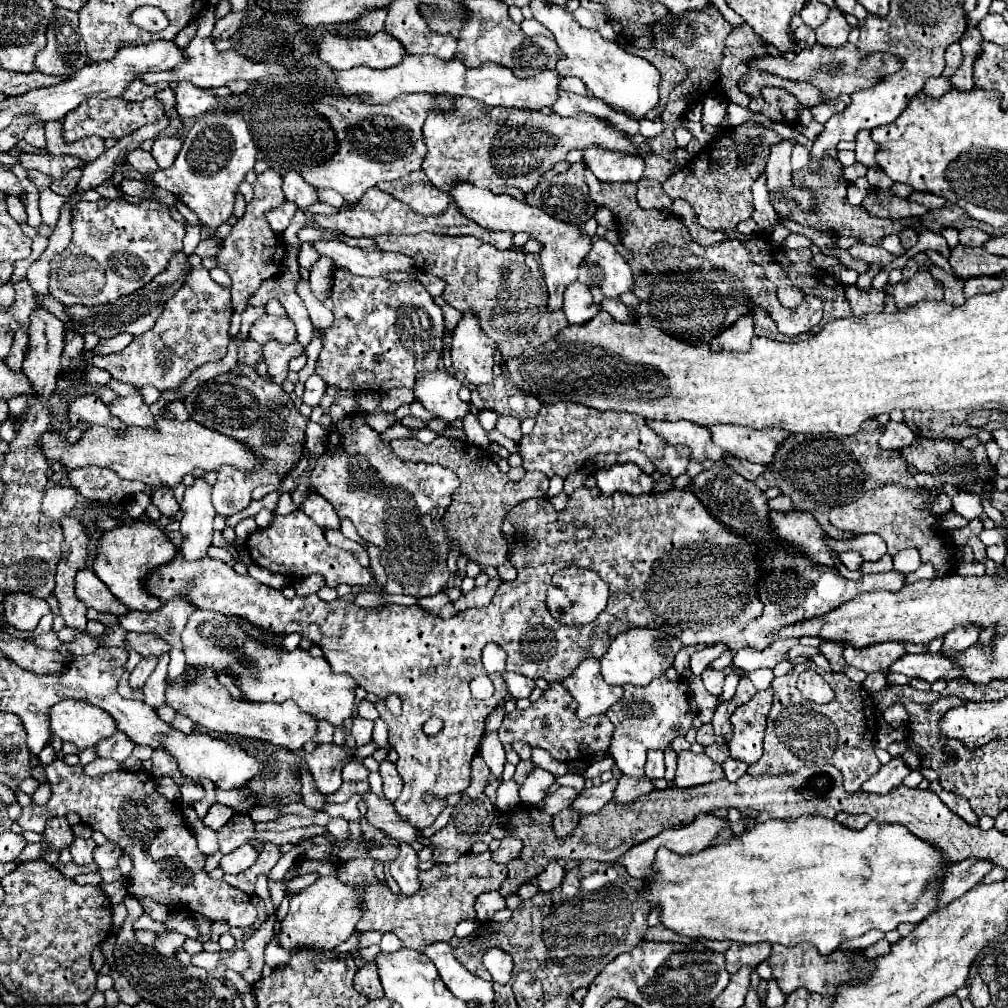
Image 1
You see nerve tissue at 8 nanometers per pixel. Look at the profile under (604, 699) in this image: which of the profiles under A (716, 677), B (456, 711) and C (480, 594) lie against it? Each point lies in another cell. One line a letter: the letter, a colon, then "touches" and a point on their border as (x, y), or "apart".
A: apart
B: touches (577, 666)
C: apart

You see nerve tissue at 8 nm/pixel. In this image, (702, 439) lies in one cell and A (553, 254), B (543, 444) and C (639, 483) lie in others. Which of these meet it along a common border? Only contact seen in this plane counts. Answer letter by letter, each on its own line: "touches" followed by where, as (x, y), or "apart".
A: apart
B: touches (667, 440)
C: apart

